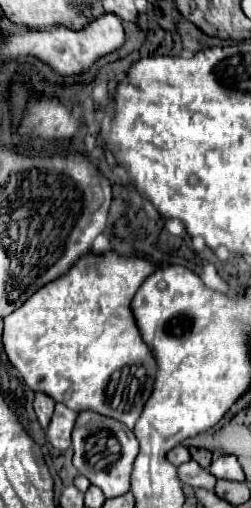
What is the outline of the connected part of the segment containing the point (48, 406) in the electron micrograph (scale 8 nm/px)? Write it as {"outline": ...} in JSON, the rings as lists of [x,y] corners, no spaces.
{"outline":[[[36,393],[34,411],[36,411],[38,423],[42,425],[42,429],[46,429],[48,423],[50,423],[50,419],[52,419],[52,413],[54,413],[54,399],[50,399],[48,395],[38,395]]]}

